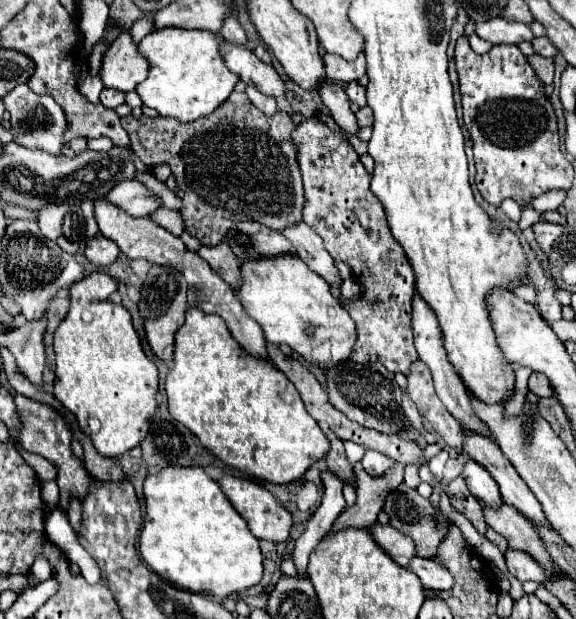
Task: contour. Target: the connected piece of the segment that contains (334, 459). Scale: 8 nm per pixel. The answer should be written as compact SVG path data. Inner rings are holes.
M324 429L324 435L326 435L326 439L330 441L330 451L328 451L326 457L324 457L324 461L328 463L328 469L334 471L336 475L340 475L344 481L352 481L352 483L356 483L352 465L348 463L346 455L344 455L342 439L338 439L338 437L334 435L334 431L330 431L330 429Z

